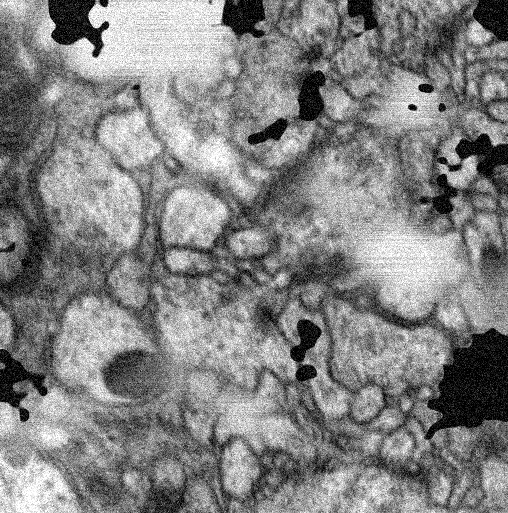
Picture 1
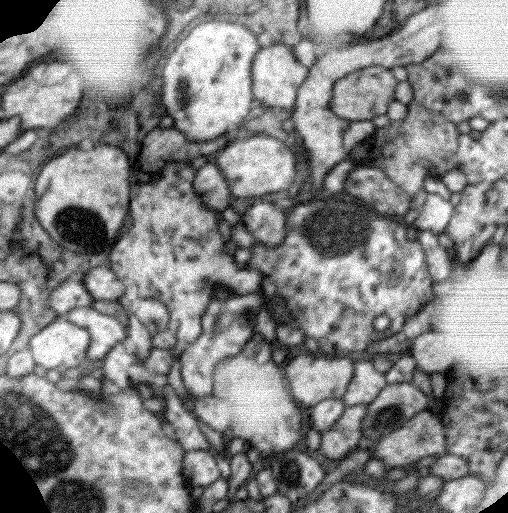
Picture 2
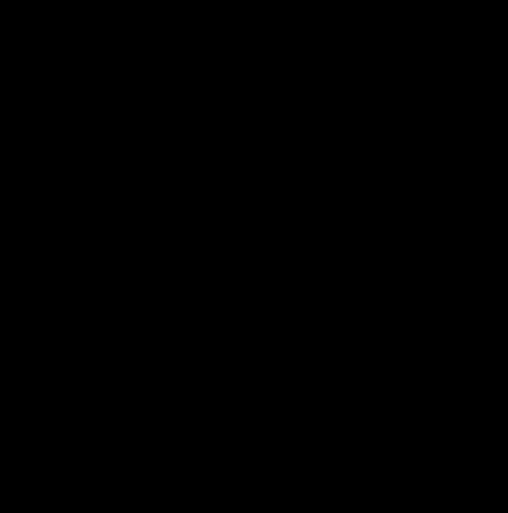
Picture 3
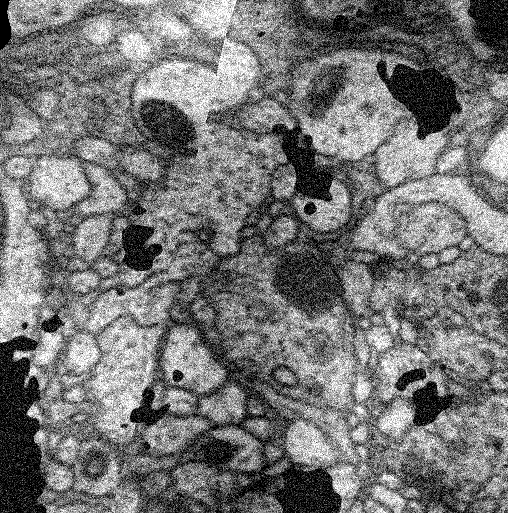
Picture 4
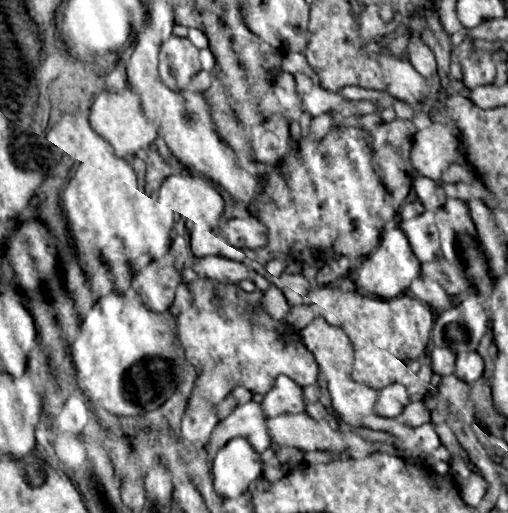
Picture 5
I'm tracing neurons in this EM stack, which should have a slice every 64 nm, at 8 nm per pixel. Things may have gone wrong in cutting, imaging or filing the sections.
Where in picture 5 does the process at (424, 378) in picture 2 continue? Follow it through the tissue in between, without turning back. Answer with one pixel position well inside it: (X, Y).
(460, 192)

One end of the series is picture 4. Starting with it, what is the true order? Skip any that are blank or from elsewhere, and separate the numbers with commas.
4, 2, 1, 5

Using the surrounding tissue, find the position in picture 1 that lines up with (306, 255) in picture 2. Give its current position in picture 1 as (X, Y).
(295, 230)

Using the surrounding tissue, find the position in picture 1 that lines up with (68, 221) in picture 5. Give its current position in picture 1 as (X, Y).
(41, 203)

